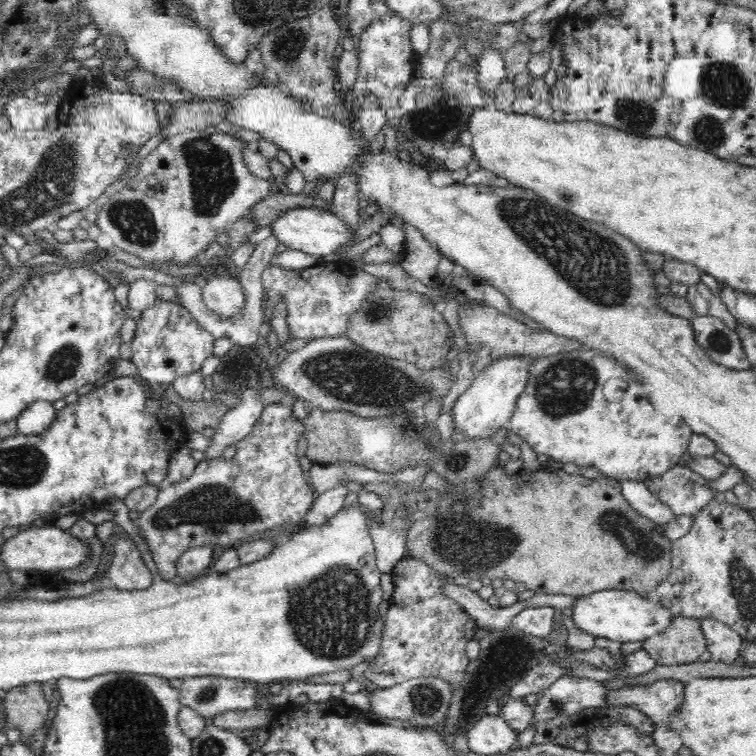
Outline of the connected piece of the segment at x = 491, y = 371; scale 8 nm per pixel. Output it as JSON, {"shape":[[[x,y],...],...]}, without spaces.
{"shape":[[[507,354],[478,372],[474,383],[453,406],[455,427],[464,429],[466,436],[489,437],[497,429],[507,425],[516,412],[520,396],[527,390],[534,361],[530,354]]]}

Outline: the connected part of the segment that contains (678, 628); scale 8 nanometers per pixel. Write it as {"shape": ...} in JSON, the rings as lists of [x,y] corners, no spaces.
{"shape":[[[676,617],[664,636],[645,640],[643,648],[657,665],[682,665],[700,660],[707,642],[697,618]]]}

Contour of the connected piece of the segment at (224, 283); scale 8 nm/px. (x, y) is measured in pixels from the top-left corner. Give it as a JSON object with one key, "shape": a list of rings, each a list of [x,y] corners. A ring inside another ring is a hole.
{"shape":[[[229,272],[207,279],[206,285],[200,288],[200,299],[211,313],[222,319],[230,318],[239,313],[244,304],[244,286],[237,281]]]}

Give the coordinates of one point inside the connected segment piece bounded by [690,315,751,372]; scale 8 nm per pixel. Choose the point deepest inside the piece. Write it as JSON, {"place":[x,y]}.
{"place":[723,346]}

